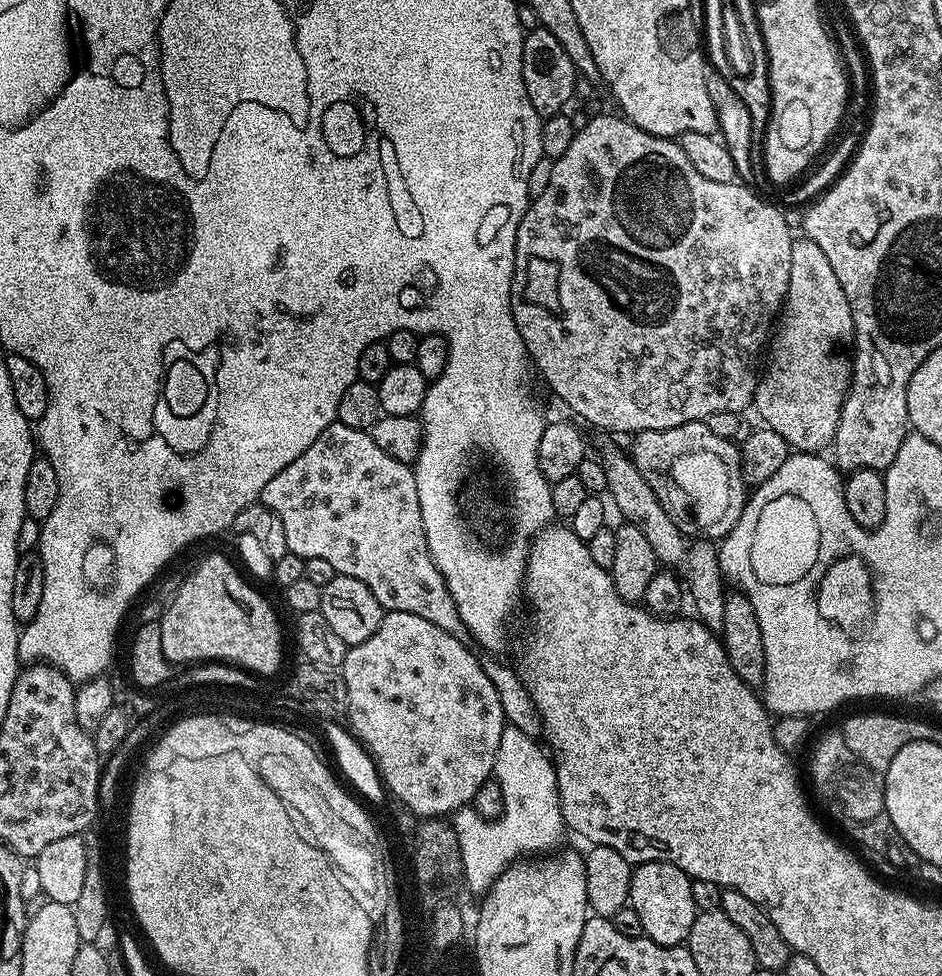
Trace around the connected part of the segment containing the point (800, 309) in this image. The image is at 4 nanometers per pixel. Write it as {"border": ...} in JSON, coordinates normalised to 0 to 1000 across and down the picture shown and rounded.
{"border":[[[842,245],[839,256],[839,293],[826,325],[826,335],[817,348],[817,360],[813,365],[815,378],[812,381],[810,378],[800,407],[800,419],[811,429],[808,430],[810,438],[822,441],[822,445],[830,445],[838,460],[869,464],[875,461],[870,459],[878,455],[880,458],[886,452],[896,405],[900,402],[900,391],[904,388],[902,358],[906,352],[902,309],[898,309],[898,301],[886,284],[885,277],[881,277],[881,268],[877,268],[877,260],[873,260],[870,253],[860,245]]]}

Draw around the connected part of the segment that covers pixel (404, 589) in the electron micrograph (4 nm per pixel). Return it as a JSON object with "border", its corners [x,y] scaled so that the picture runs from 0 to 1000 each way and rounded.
{"border":[[[360,432],[346,436],[346,441],[342,441],[308,477],[304,477],[304,482],[291,486],[291,490],[282,494],[275,515],[299,531],[304,559],[311,571],[322,575],[346,572],[360,589],[389,596],[393,609],[397,609],[411,626],[444,629],[444,633],[461,637],[461,641],[473,645],[473,650],[482,654],[498,655],[486,621],[454,563],[452,543],[448,539],[448,518],[444,518],[441,483],[430,472],[414,469],[387,440],[373,439]]]}

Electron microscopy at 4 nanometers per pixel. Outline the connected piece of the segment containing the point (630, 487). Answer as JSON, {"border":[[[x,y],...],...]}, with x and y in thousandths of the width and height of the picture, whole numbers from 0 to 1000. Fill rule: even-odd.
{"border":[[[645,463],[642,467],[638,466],[636,472],[643,482],[644,507],[650,507],[655,523],[662,528],[661,532],[677,543],[682,543],[686,555],[690,555],[696,573],[702,579],[713,584],[721,583],[730,571],[731,554],[727,546],[723,545],[722,539],[713,534],[703,514],[699,514],[694,502],[690,502],[690,494],[686,494],[686,490],[677,486],[670,466],[662,464],[661,467],[658,463]]]}

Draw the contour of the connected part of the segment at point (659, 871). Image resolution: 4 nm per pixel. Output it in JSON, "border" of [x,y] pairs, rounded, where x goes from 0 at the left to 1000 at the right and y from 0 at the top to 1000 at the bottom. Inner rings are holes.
{"border":[[[691,881],[672,888],[669,904],[668,927],[676,934],[682,953],[689,963],[712,971],[725,968],[732,957],[732,949],[739,944],[736,901],[720,887],[702,881]]]}

